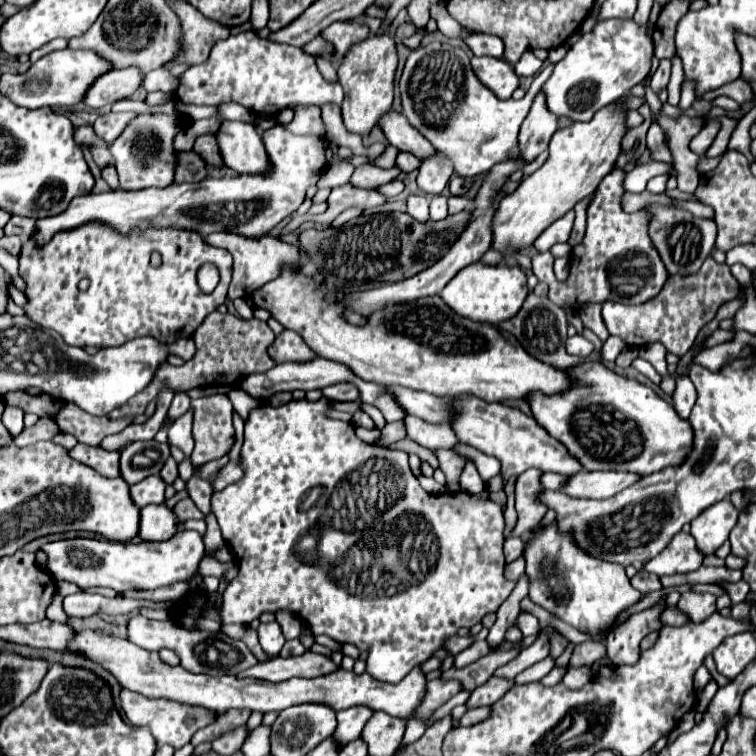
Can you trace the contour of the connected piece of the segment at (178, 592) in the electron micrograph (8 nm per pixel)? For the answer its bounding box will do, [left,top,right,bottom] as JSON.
[125,582,189,600]

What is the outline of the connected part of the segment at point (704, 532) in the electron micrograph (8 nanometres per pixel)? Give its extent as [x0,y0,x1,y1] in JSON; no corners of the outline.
[691,498,737,554]

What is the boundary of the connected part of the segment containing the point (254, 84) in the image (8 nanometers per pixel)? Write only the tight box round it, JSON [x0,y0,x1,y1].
[175,30,343,114]

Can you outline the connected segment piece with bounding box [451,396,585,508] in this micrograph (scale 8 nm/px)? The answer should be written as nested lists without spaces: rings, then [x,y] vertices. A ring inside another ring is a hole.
[[[461,396],[455,402],[455,408],[457,416],[451,422],[451,426],[459,442],[465,442],[489,456],[495,456],[501,462],[504,486],[500,491],[491,493],[489,499],[502,508],[507,502],[507,480],[511,476],[521,476],[523,472],[527,472],[527,468],[539,468],[541,472],[557,472],[563,476],[573,476],[575,472],[585,470],[583,464],[579,464],[579,460],[575,460],[575,456],[571,456],[567,448],[559,444],[559,440],[555,440],[545,428],[541,428],[533,416],[527,416],[517,408],[509,408],[505,404],[487,404],[475,396]]]

